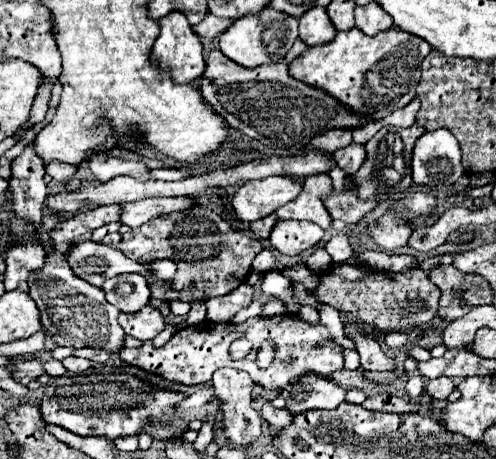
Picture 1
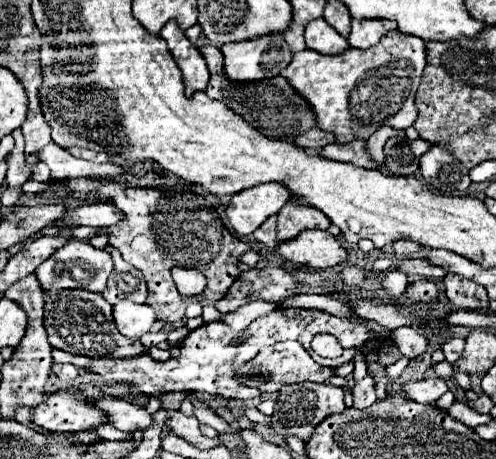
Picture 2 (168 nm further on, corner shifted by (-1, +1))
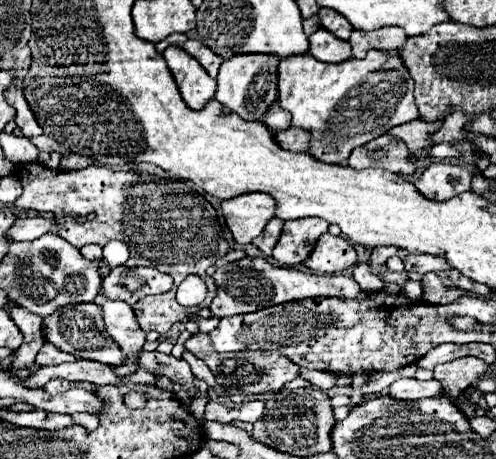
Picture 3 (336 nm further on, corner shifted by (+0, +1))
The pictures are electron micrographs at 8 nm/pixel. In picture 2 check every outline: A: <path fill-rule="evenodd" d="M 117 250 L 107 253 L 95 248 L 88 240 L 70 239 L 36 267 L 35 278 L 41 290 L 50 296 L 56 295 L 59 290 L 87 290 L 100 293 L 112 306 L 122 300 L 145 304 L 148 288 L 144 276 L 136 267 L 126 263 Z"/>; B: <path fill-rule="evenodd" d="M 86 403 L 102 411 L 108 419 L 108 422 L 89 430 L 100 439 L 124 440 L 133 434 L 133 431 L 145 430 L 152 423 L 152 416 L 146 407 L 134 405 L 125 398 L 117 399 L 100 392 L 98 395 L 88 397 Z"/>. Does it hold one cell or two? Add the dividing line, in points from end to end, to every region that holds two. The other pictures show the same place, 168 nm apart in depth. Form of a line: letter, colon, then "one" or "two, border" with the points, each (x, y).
A: two, border (109, 253), (113, 263), (112, 271), (108, 275), (101, 293)
B: two, border (107, 422), (118, 429), (129, 434)

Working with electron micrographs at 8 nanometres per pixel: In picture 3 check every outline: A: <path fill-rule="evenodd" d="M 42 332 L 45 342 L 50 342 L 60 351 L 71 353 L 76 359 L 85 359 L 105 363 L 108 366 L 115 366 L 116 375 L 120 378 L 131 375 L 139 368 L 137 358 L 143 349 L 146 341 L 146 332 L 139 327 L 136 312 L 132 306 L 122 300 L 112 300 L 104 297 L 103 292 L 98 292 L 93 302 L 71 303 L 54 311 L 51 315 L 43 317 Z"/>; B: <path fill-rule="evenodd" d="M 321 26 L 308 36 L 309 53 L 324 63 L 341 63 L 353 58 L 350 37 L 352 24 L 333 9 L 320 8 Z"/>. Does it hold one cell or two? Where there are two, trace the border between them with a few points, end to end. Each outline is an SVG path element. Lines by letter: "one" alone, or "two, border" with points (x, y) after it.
A: two, border (92, 302), (100, 308), (104, 329), (124, 355), (124, 361), (115, 366)
B: two, border (321, 26), (335, 35), (348, 41)

